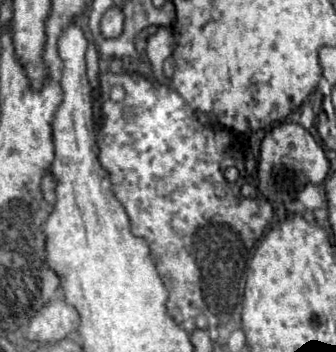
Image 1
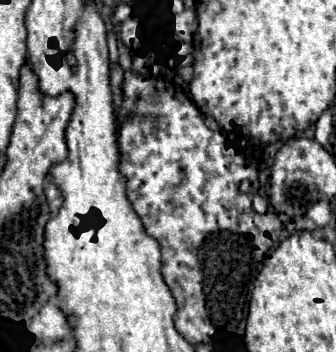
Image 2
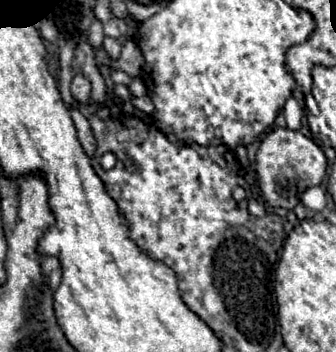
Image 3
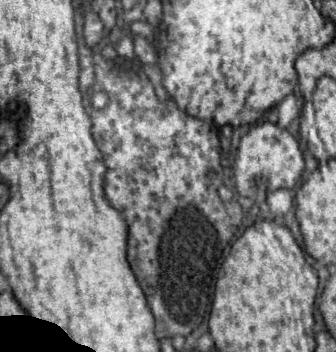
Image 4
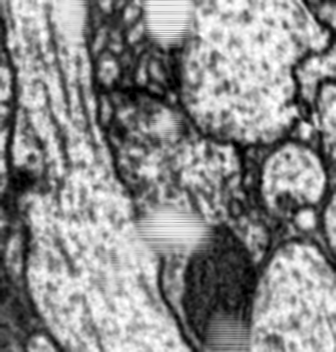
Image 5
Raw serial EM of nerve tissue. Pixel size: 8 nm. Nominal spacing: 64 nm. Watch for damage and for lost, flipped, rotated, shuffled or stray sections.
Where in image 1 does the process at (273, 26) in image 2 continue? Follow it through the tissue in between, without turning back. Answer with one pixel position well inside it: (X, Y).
(248, 37)

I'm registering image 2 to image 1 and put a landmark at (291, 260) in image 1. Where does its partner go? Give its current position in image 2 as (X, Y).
(298, 275)

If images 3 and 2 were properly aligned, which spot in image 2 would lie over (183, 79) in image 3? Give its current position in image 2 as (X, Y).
(229, 60)

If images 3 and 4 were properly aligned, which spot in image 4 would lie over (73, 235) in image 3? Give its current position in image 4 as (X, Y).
(42, 161)

